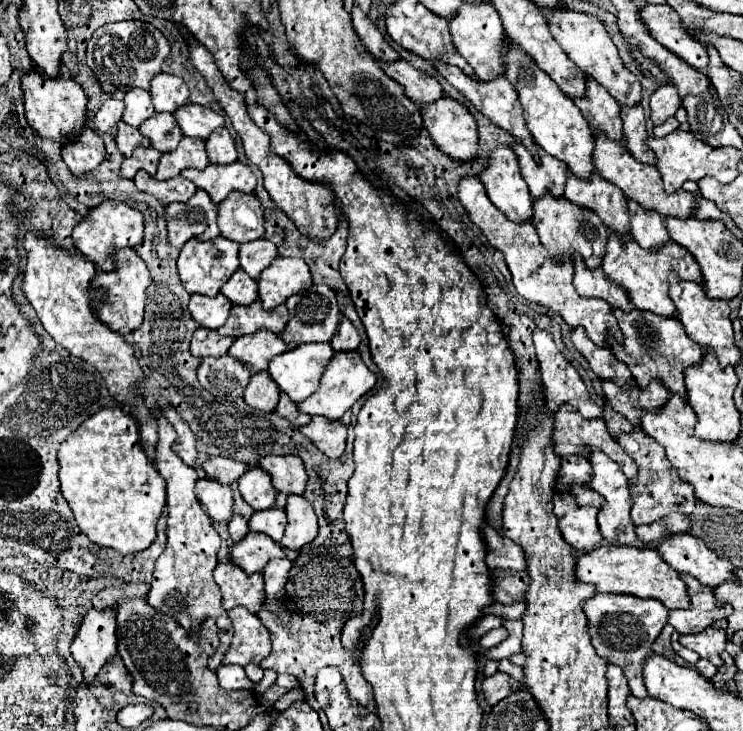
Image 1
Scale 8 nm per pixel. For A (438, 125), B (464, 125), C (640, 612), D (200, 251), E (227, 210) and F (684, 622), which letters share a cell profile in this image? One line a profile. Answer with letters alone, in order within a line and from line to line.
A B
C
D
E
F

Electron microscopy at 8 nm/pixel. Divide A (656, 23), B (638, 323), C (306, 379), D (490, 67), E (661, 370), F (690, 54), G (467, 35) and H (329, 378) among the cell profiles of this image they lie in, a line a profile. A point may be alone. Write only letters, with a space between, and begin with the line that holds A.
A F
B E
C
D G
H

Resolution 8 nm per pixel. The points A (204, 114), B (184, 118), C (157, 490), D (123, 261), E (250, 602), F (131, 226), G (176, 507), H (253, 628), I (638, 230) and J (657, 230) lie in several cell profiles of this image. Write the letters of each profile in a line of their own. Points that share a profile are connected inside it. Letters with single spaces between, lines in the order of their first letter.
A B
C
D
E
F
G
H
I J

